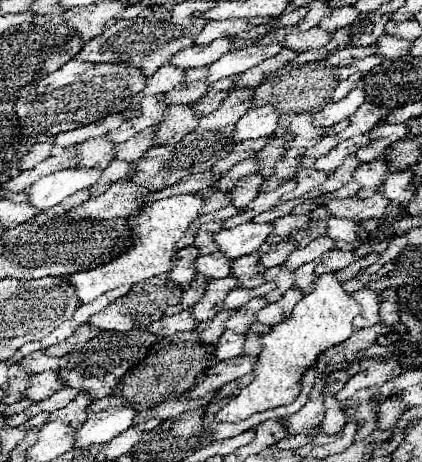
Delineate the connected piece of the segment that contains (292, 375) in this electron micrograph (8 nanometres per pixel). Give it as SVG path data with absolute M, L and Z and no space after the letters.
M327 273L317 281L315 291L305 295L293 309L293 315L283 323L275 325L267 335L261 337L263 351L259 355L257 365L253 367L255 381L241 389L237 397L233 397L219 413L217 421L243 421L255 413L275 409L281 405L289 405L297 399L301 391L301 379L311 369L319 357L319 353L327 351L333 345L343 343L353 333L353 319L361 313L359 303L343 289L343 283Z

